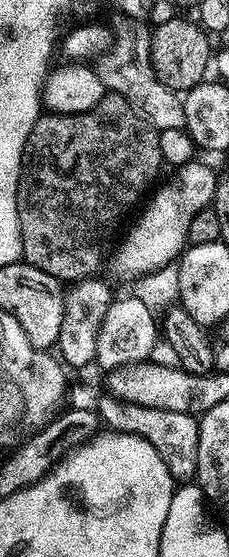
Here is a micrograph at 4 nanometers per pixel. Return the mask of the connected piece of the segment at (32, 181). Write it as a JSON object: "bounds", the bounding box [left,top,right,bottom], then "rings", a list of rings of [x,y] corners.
{"bounds":[17,91,163,282],"rings":[[[110,91],[91,110],[38,116],[25,143],[21,180],[17,184],[17,217],[24,263],[62,282],[96,277],[105,252],[105,232],[116,226],[117,219],[132,204],[140,205],[146,193],[158,183],[157,175],[163,169],[158,133],[158,129],[129,105],[127,98]]]}

